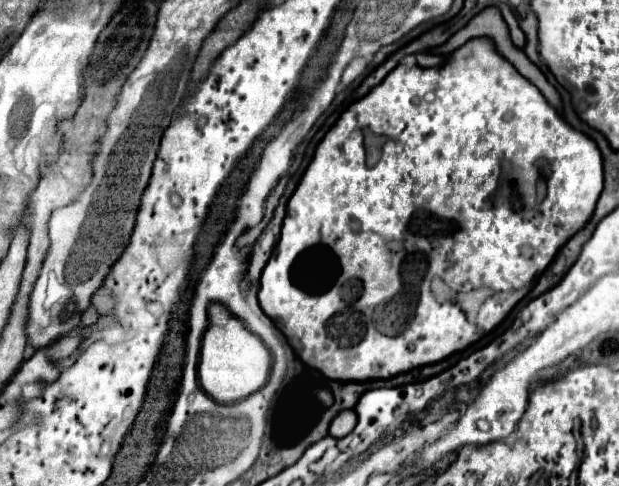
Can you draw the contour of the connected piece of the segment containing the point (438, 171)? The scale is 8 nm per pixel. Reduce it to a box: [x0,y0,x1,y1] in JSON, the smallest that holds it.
[258,37,602,383]

